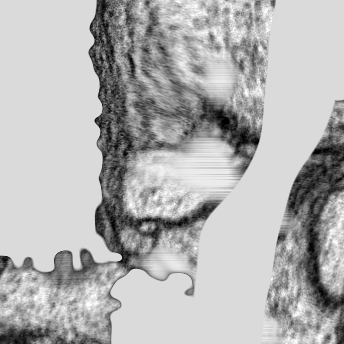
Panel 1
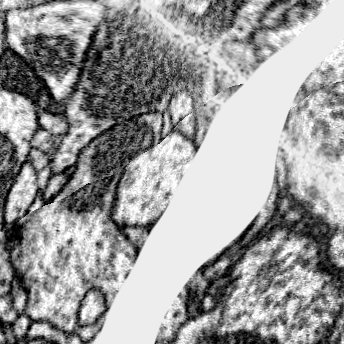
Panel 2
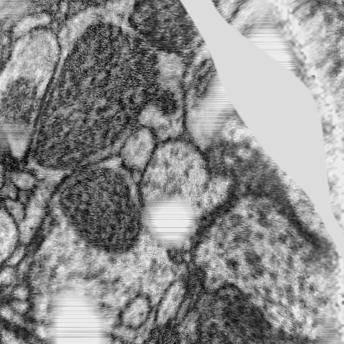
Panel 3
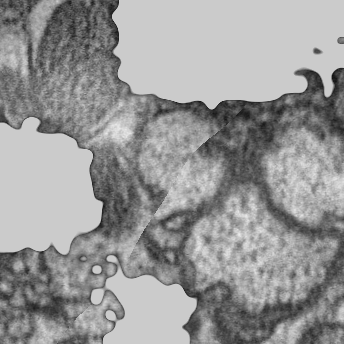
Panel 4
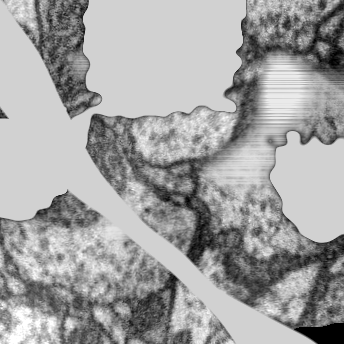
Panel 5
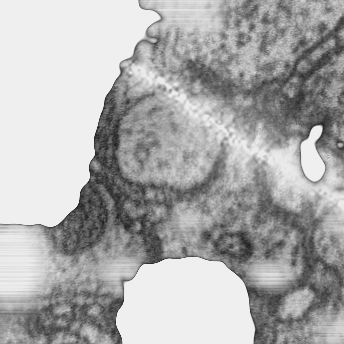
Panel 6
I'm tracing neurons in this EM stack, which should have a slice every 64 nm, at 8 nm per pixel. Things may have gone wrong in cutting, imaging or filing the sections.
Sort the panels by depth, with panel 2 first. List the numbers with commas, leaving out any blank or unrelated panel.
2, 3, 4, 5, 1, 6

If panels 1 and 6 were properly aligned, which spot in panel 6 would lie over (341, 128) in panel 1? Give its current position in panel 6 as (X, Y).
(268, 65)

